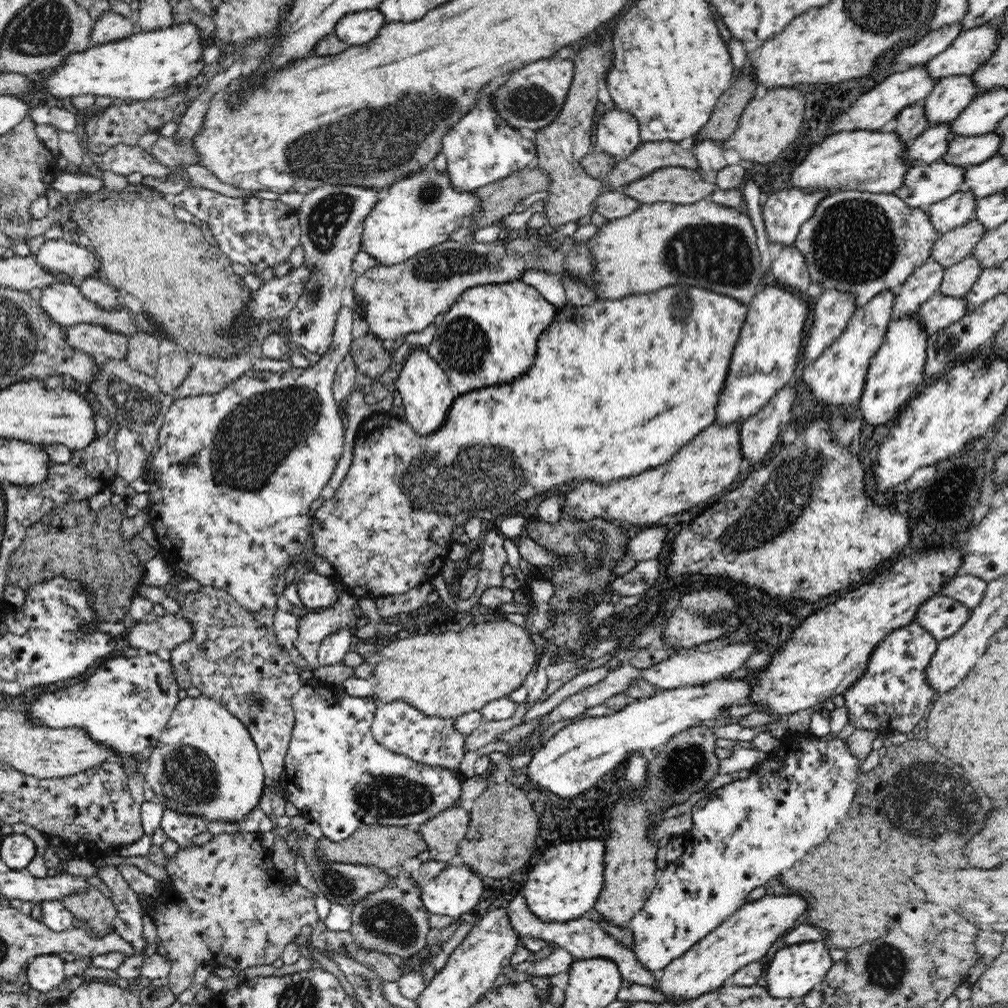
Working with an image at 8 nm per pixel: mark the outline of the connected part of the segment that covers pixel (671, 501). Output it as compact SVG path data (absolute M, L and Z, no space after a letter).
M712 424L699 432L662 466L607 485L594 482L578 484L570 492L564 493L562 518L576 521L602 519L615 524L654 524L662 516L674 516L694 506L698 508L706 500L714 500L714 496L728 488L740 474L740 466L744 462L738 430L738 424Z

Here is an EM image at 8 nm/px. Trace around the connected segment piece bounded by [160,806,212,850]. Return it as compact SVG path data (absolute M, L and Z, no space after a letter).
M166 806L163 808L160 828L166 833L167 838L174 842L176 849L188 850L196 846L192 838L206 832L211 821L203 816L176 812Z

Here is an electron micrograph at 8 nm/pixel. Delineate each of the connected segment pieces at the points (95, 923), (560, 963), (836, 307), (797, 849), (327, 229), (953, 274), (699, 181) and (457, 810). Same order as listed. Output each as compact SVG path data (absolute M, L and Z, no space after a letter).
M99 884L87 891L65 896L60 901L73 918L86 923L96 934L106 932L117 916L116 905L102 894Z
M557 948L550 956L541 961L530 963L526 960L516 966L516 971L520 974L528 972L528 974L538 974L542 977L551 977L553 979L562 979L562 977L570 970L574 961L573 956L563 948Z
M836 289L824 290L817 299L812 312L812 325L807 333L808 340L802 346L804 366L823 354L843 333L856 312L854 297Z
M788 730L786 734L780 738L780 746L770 753L765 753L766 758L756 764L756 772L758 774L752 774L752 768L748 771L750 775L744 779L737 779L733 782L726 784L720 788L720 790L714 790L708 796L701 796L695 802L695 805L691 808L692 815L692 828L688 830L684 836L684 853L674 862L668 862L668 865L663 871L658 871L655 874L656 882L651 895L645 902L640 912L634 915L634 918L629 922L628 929L633 934L632 944L630 948L634 951L638 963L642 967L646 968L648 971L653 973L659 973L663 968L666 968L670 962L676 960L676 957L682 956L684 952L688 950L693 944L702 940L708 932L712 932L714 928L720 926L726 918L732 916L740 906L746 904L746 896L756 890L758 886L764 886L768 880L775 878L775 876L783 877L789 868L792 868L794 864L800 861L800 858L804 858L814 846L822 844L832 828L836 828L838 820L846 816L852 800L854 800L854 794L858 790L858 782L862 778L861 766L864 764L864 760L861 758L856 758L852 753L850 753L850 743L847 739L835 738L830 732L824 737L816 737L809 730L802 731L790 731Z
M324 185L304 195L302 204L297 211L297 217L299 218L301 246L304 250L303 265L311 272L300 299L287 316L287 324L289 324L292 333L292 342L306 348L308 352L322 355L330 348L337 314L340 312L340 308L343 308L342 292L346 288L346 279L353 271L353 261L356 254L364 251L361 242L363 222L382 194L381 191L356 187L356 185Z
M969 256L945 270L937 292L956 299L965 297L982 272L978 260Z
M666 167L626 184L620 191L640 204L694 204L710 196L715 187L696 169Z
M453 807L420 824L418 835L426 842L431 859L444 863L457 860L459 842L468 830L469 816L464 807Z

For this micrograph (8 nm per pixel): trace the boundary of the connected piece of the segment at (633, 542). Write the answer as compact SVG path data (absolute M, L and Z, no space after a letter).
M642 528L638 536L630 536L624 546L624 556L630 556L636 563L656 559L664 548L666 530L664 528Z

